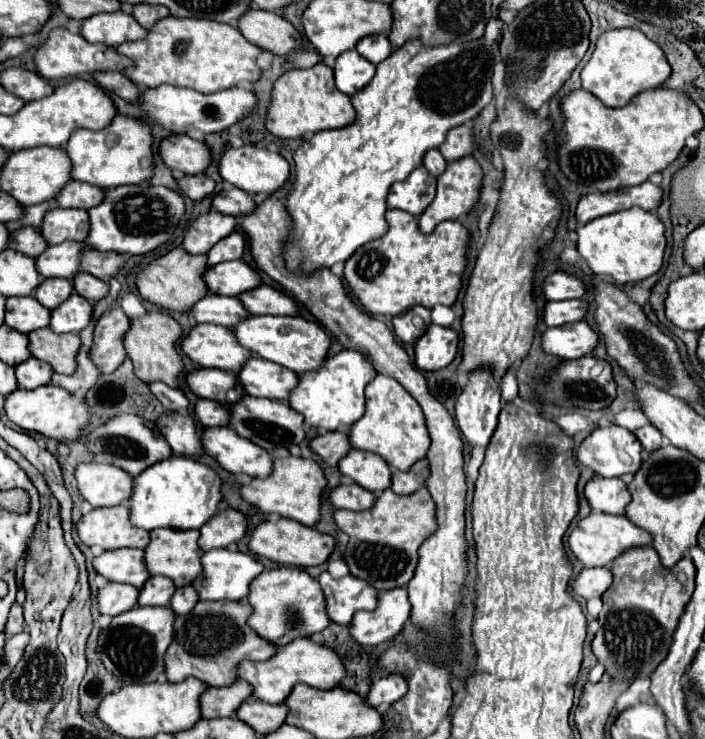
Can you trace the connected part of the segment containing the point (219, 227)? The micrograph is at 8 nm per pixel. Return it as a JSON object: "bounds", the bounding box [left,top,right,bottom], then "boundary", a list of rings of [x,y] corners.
{"bounds":[183,212,237,254],"boundary":[[[221,212],[199,214],[185,230],[183,248],[191,254],[205,254],[217,240],[229,236],[237,228],[237,218]]]}

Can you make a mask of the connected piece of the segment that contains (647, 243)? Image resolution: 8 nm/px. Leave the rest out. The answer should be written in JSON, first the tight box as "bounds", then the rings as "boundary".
{"bounds":[577,208,665,286],"boundary":[[[629,208],[625,212],[613,212],[613,216],[601,216],[577,228],[577,250],[587,262],[593,274],[611,276],[617,286],[627,282],[639,282],[655,274],[663,264],[665,252],[665,228],[655,212],[645,212],[641,208]]]}

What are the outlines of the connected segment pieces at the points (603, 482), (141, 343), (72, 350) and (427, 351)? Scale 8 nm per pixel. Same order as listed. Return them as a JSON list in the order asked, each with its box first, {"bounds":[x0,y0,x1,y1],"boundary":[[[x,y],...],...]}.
[{"bounds":[585,478,631,514],"boundary":[[[591,478],[585,486],[585,500],[591,510],[605,514],[623,514],[631,502],[627,486],[619,478]]]},{"bounds":[125,310,183,388],"boundary":[[[151,310],[141,318],[131,318],[131,326],[125,332],[125,350],[135,366],[137,378],[143,382],[165,382],[167,386],[177,388],[179,376],[183,370],[181,358],[175,350],[175,342],[181,338],[181,326],[167,314],[159,310]]]},{"bounds":[27,328,81,374],"boundary":[[[39,328],[27,336],[31,356],[51,364],[59,374],[75,372],[75,354],[81,346],[77,334],[55,334],[51,328]]]},{"bounds":[415,324,459,372],"boundary":[[[431,324],[415,344],[415,364],[427,372],[441,370],[455,358],[457,346],[459,336],[453,328]]]}]

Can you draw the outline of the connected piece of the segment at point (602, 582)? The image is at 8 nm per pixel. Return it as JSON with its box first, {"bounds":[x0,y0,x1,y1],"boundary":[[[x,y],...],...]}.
{"bounds":[573,566,611,600],"boundary":[[[601,566],[601,568],[583,568],[579,576],[573,582],[573,592],[581,596],[583,600],[591,598],[601,598],[603,592],[611,586],[611,570]]]}

